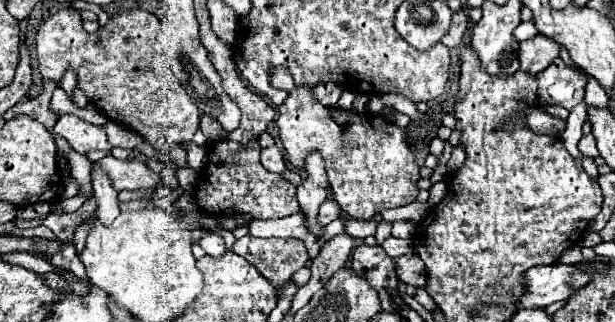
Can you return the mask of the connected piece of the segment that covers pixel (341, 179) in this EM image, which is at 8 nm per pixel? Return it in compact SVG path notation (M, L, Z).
M296 86L284 104L278 106L276 124L288 162L302 168L310 150L318 150L324 156L334 198L348 216L370 220L384 208L414 202L418 194L416 180L420 178L414 152L406 142L406 132L382 120L380 114L326 108L314 98L312 86Z

